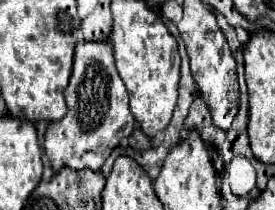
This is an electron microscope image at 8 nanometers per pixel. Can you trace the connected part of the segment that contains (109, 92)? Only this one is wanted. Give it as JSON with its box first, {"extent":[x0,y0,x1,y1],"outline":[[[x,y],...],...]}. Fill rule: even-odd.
{"extent":[44,42,134,172],"outline":[[[78,42],[74,52],[74,70],[70,76],[70,84],[66,88],[66,104],[68,114],[62,120],[50,122],[44,134],[44,152],[50,158],[52,168],[58,172],[62,166],[70,166],[74,170],[90,168],[94,172],[100,170],[110,152],[120,146],[134,128],[134,116],[128,112],[128,92],[116,72],[112,46],[108,42]]]}

